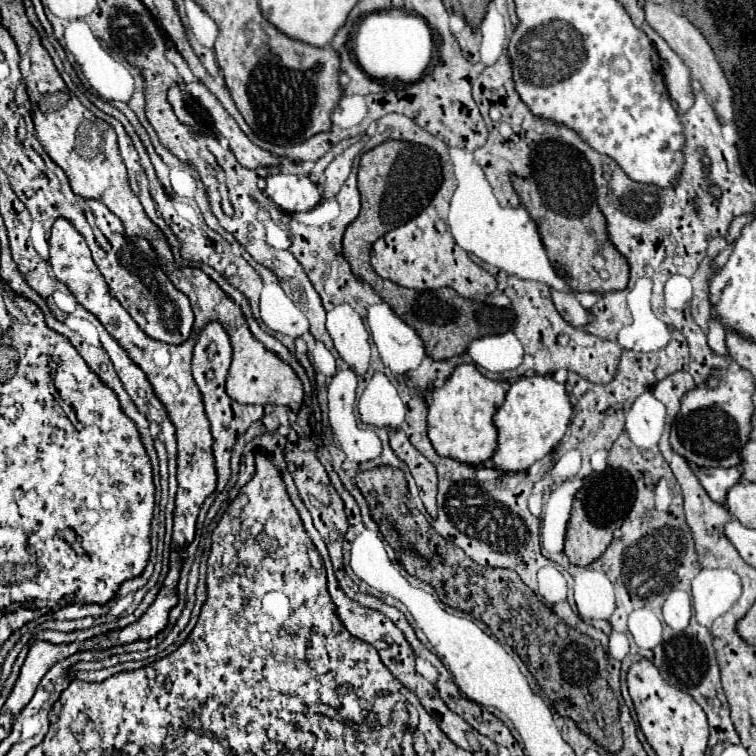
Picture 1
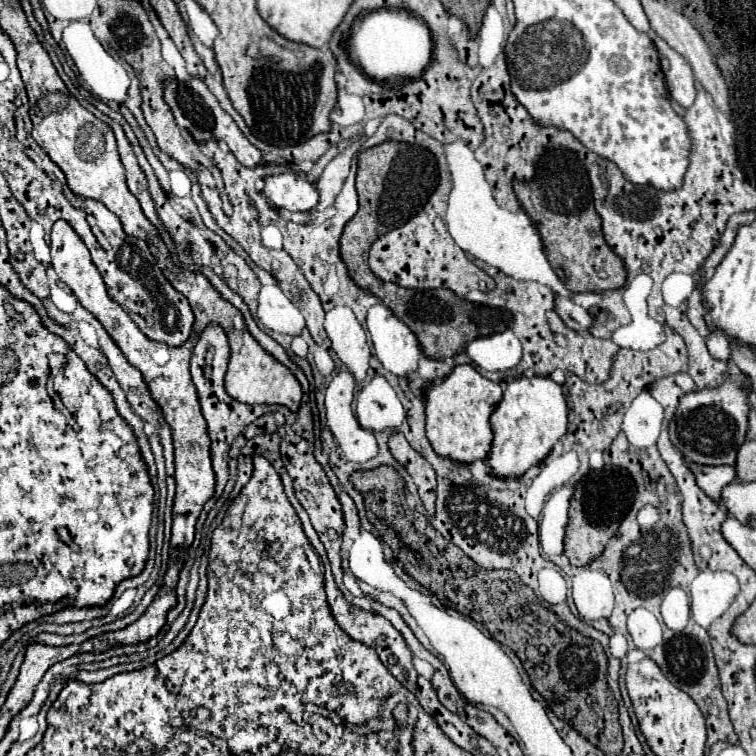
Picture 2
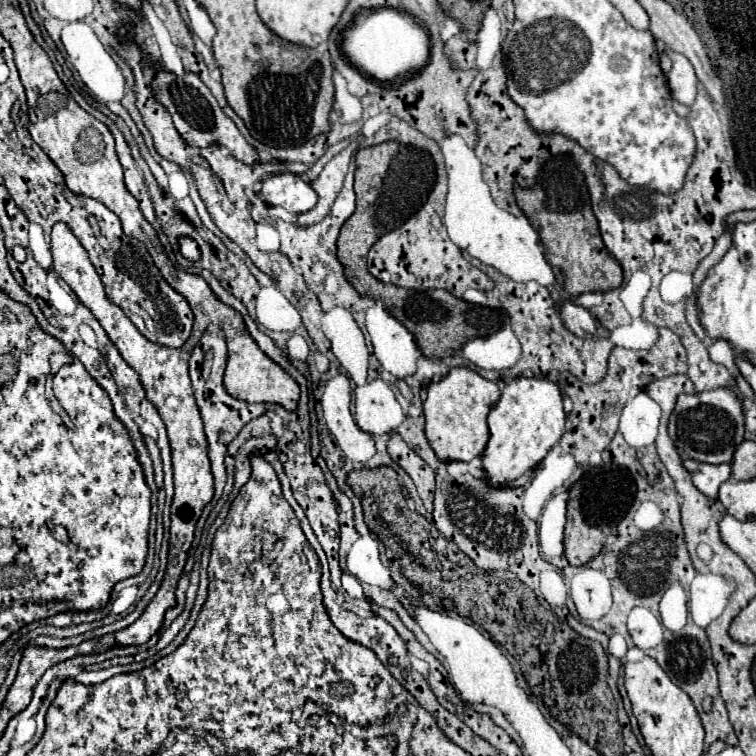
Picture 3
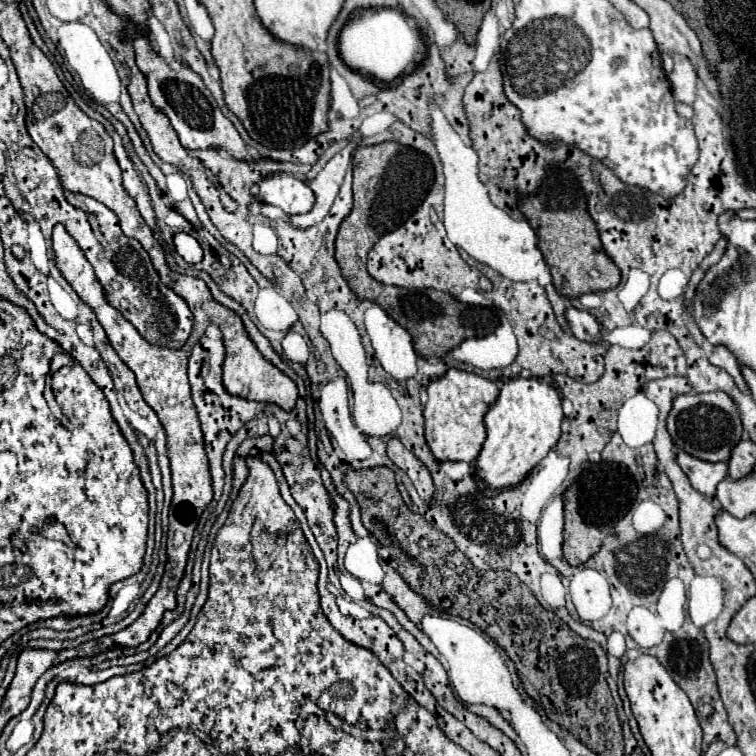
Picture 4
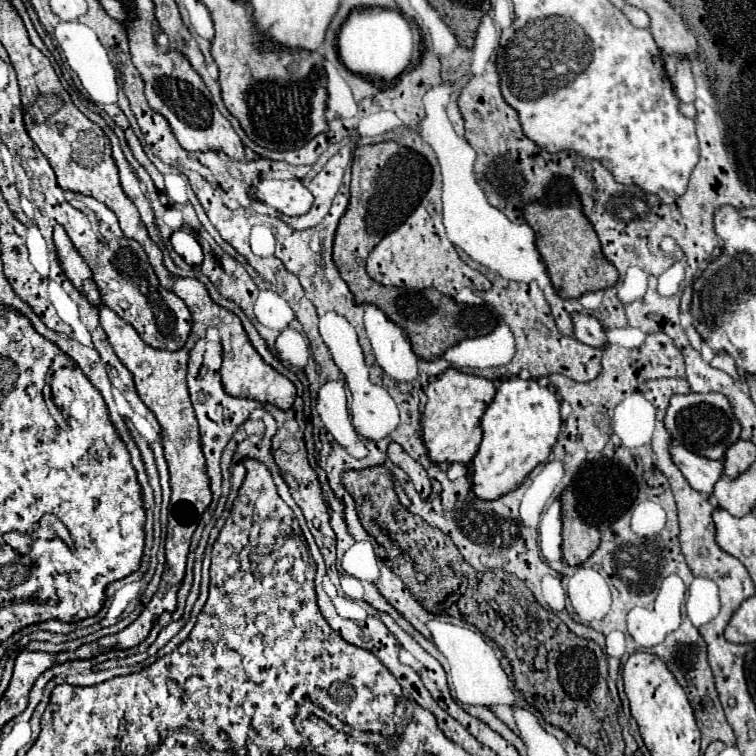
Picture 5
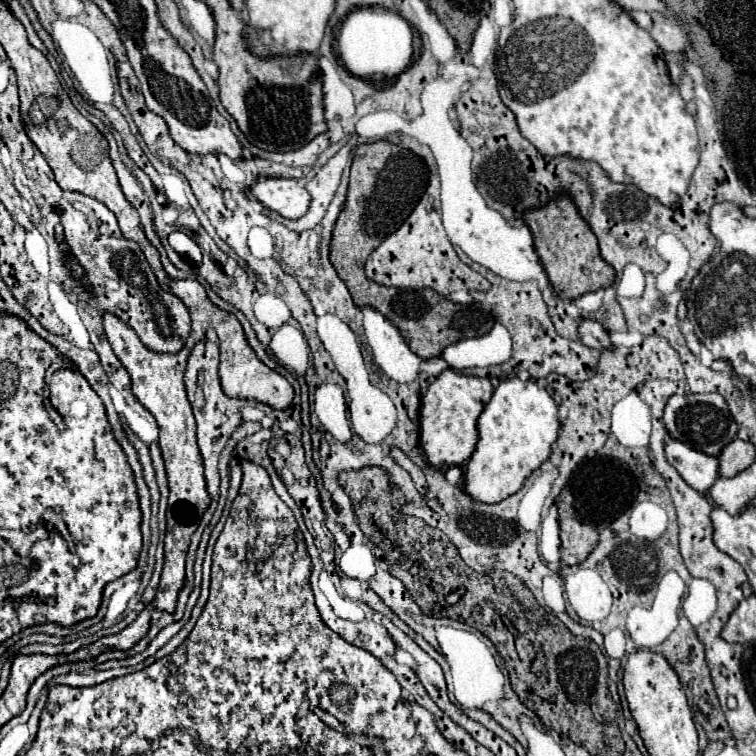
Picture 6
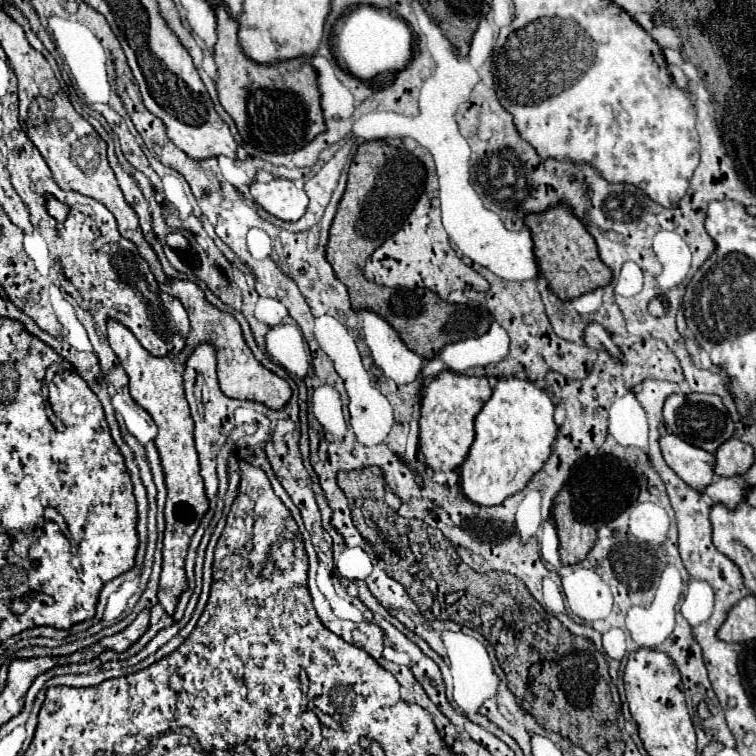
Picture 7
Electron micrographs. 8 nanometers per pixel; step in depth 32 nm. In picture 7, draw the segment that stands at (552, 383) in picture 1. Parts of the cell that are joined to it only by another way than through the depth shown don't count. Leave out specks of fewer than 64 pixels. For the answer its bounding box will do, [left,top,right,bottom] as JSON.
[458,380,556,506]

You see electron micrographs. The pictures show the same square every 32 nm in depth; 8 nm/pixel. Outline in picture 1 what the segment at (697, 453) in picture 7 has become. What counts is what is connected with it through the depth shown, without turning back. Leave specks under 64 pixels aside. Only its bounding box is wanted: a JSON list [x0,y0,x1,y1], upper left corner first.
[692,466,742,504]

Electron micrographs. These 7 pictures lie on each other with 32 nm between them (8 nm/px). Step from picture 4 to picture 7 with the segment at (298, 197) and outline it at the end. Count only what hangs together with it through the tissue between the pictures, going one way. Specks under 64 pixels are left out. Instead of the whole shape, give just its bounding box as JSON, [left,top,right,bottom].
[250,178,308,220]

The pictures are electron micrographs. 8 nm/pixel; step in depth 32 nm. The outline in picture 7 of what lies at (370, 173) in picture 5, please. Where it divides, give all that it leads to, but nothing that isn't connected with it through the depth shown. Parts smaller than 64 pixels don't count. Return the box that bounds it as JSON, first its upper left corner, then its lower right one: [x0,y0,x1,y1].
[326,140,456,360]

